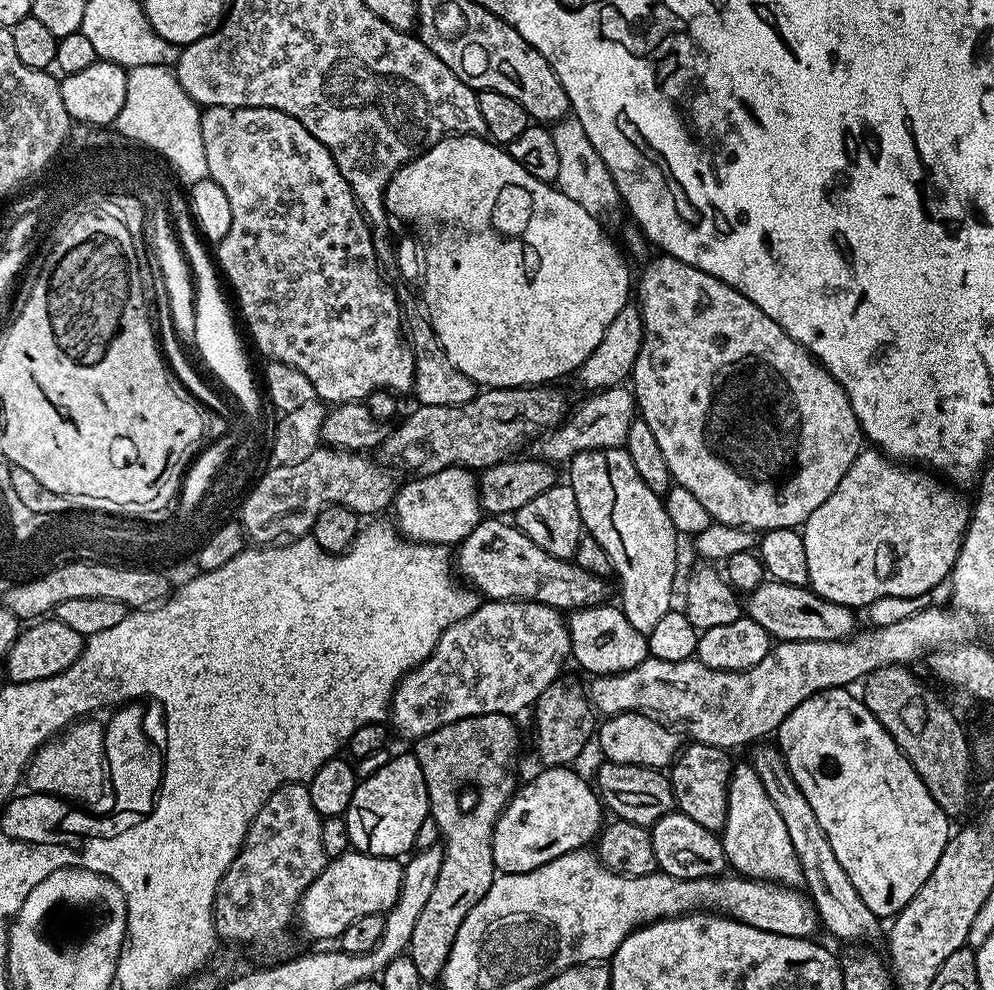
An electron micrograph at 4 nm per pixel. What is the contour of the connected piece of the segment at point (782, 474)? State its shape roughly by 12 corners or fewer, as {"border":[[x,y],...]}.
{"border":[[640,276],[630,388],[715,523],[799,529],[866,437],[726,282]]}

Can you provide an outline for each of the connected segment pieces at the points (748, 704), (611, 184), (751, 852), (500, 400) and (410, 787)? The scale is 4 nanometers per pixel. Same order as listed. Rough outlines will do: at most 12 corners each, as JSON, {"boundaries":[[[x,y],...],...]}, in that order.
{"boundaries":[[[951,606],[758,666],[647,659],[597,676],[601,717],[643,712],[733,750],[806,698],[977,639]],[[574,118],[551,129],[555,187],[591,216],[622,201],[606,162]],[[732,765],[722,839],[733,873],[799,889],[802,866],[762,778]],[[556,386],[421,404],[378,456],[429,476],[483,470],[564,423]],[[415,755],[357,783],[350,845],[403,857],[427,816]]]}

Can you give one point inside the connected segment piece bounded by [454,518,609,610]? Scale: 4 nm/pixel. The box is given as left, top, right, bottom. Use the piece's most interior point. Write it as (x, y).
(500, 563)

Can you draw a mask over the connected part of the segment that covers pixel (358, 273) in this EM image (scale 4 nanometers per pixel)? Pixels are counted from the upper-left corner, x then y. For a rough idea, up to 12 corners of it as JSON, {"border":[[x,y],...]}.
{"border":[[204,108],[257,350],[333,405],[411,393],[364,209],[273,108]]}

